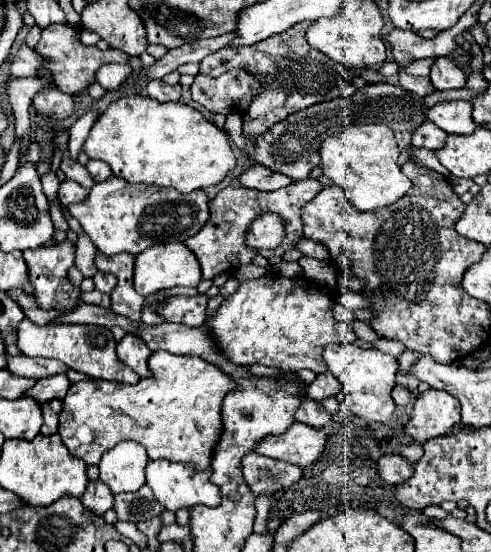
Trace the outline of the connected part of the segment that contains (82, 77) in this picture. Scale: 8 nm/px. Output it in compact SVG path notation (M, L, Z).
M55 24L41 31L41 39L35 47L35 51L39 55L43 55L45 59L49 59L49 63L45 63L43 67L47 67L51 71L51 75L55 77L55 85L59 87L59 91L73 95L81 89L85 89L93 79L95 79L95 71L105 65L105 63L125 63L127 61L127 53L117 51L117 49L109 49L109 51L101 51L99 47L85 47L77 37L75 37L75 29L71 25Z

